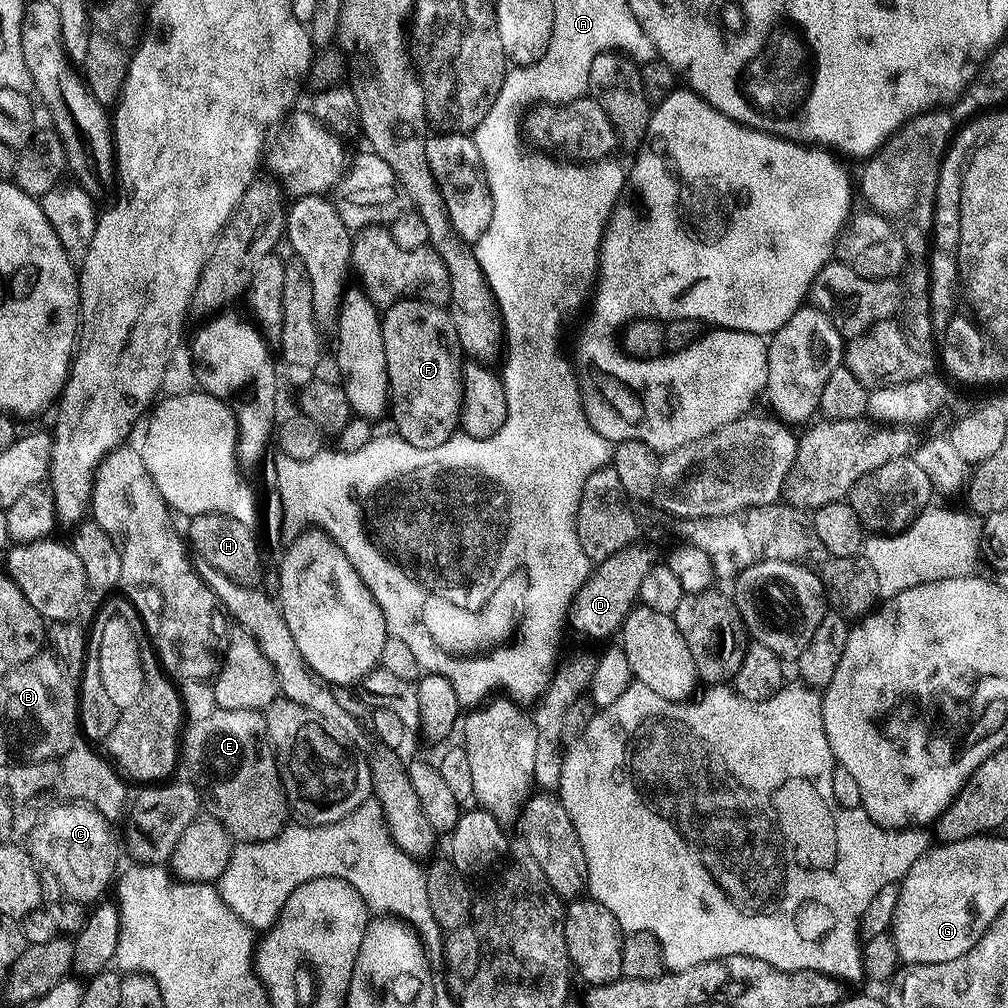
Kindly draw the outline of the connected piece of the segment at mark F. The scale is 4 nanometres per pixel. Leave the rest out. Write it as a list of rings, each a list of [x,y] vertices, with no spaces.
[[[399,300],[397,304],[387,305],[380,322],[380,329],[382,342],[386,346],[390,420],[396,423],[395,435],[410,442],[410,446],[418,446],[422,450],[442,446],[442,442],[457,435],[460,403],[464,393],[462,353],[458,334],[454,334],[454,322],[439,304],[427,304],[421,300]]]

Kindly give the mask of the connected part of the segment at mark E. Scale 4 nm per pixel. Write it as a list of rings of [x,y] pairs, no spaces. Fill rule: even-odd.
[[[218,707],[211,711],[192,725],[189,723],[182,732],[182,764],[192,775],[189,777],[200,794],[203,811],[213,816],[233,841],[257,844],[272,840],[286,827],[290,809],[276,765],[276,753],[268,740],[265,713]]]

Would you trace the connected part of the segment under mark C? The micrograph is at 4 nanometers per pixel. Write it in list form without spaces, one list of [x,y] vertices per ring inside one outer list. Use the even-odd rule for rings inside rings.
[[[60,802],[49,807],[41,815],[26,840],[26,847],[32,854],[32,859],[43,871],[54,874],[59,891],[69,900],[76,900],[79,904],[92,906],[101,899],[104,891],[111,889],[116,868],[116,844],[118,848],[118,836],[112,833],[109,817],[103,816],[97,808],[83,802]]]

